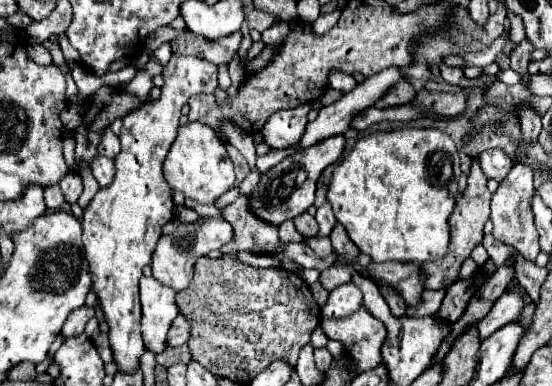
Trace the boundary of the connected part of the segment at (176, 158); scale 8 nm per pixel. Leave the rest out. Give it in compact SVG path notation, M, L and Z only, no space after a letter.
M198 121L180 125L178 137L168 151L162 169L168 185L174 191L182 191L186 197L208 205L212 205L222 193L232 189L236 183L234 165L226 153L226 147L220 143L214 129Z

